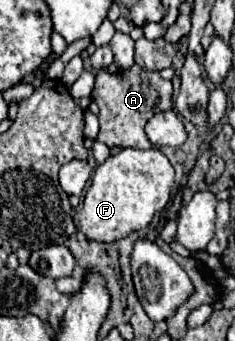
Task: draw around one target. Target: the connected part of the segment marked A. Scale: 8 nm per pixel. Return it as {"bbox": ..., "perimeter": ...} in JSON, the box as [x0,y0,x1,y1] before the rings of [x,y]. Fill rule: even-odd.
{"bbox":[92,66,172,148],"perimeter":[[[132,66],[130,70],[122,70],[118,74],[100,72],[96,74],[92,100],[100,106],[100,132],[96,140],[108,144],[108,148],[150,148],[144,126],[156,112],[172,108],[172,82],[164,80],[160,72],[146,72],[140,66]]]}

